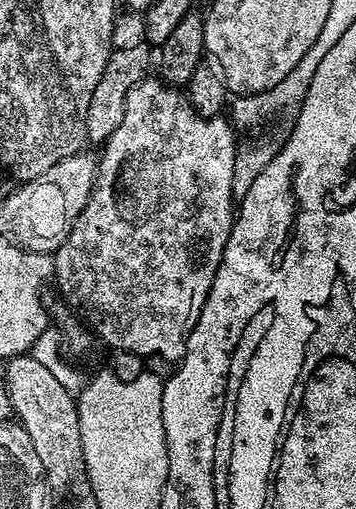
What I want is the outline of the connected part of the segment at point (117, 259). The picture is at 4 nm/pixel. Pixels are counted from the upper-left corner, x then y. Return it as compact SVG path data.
M160 79L140 81L138 85L131 87L131 91L127 91L123 123L119 123L119 127L115 127L113 134L103 143L97 159L97 178L93 181L93 190L79 219L75 219L75 227L71 227L71 233L51 257L52 276L61 288L66 303L90 325L88 328L98 338L101 336L113 349L122 349L123 352L134 353L137 357L162 357L165 361L173 361L172 363L180 362L185 355L189 333L199 319L199 311L203 311L203 303L211 291L211 283L223 259L223 251L227 247L227 239L231 235L235 220L233 168L239 145L233 142L234 126L228 120L225 122L223 118L221 115L201 117L180 88L166 84Z

